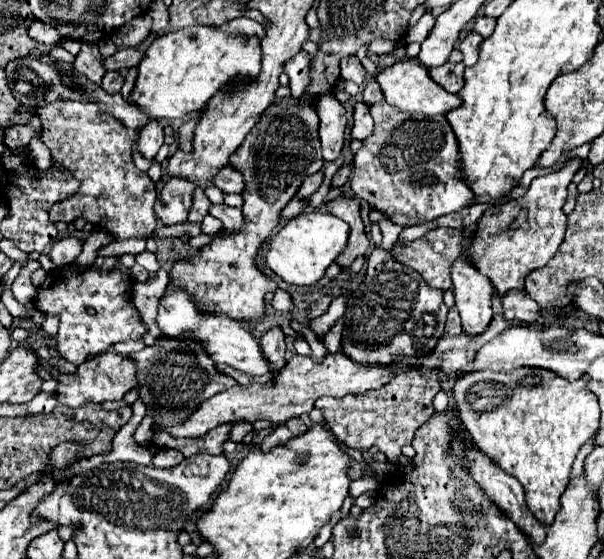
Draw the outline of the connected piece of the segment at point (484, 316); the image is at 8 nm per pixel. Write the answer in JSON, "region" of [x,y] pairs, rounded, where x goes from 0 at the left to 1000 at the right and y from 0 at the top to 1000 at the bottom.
{"region":[[[767,408],[767,433],[763,433],[763,454],[747,476],[747,501],[750,501],[750,526],[753,526],[753,547],[763,562],[767,594],[790,597],[810,583],[810,572],[816,569],[813,555],[813,530],[816,530],[816,508],[806,494],[800,494],[786,472],[776,465],[773,444],[780,440],[783,426],[790,422],[786,411]]]}

